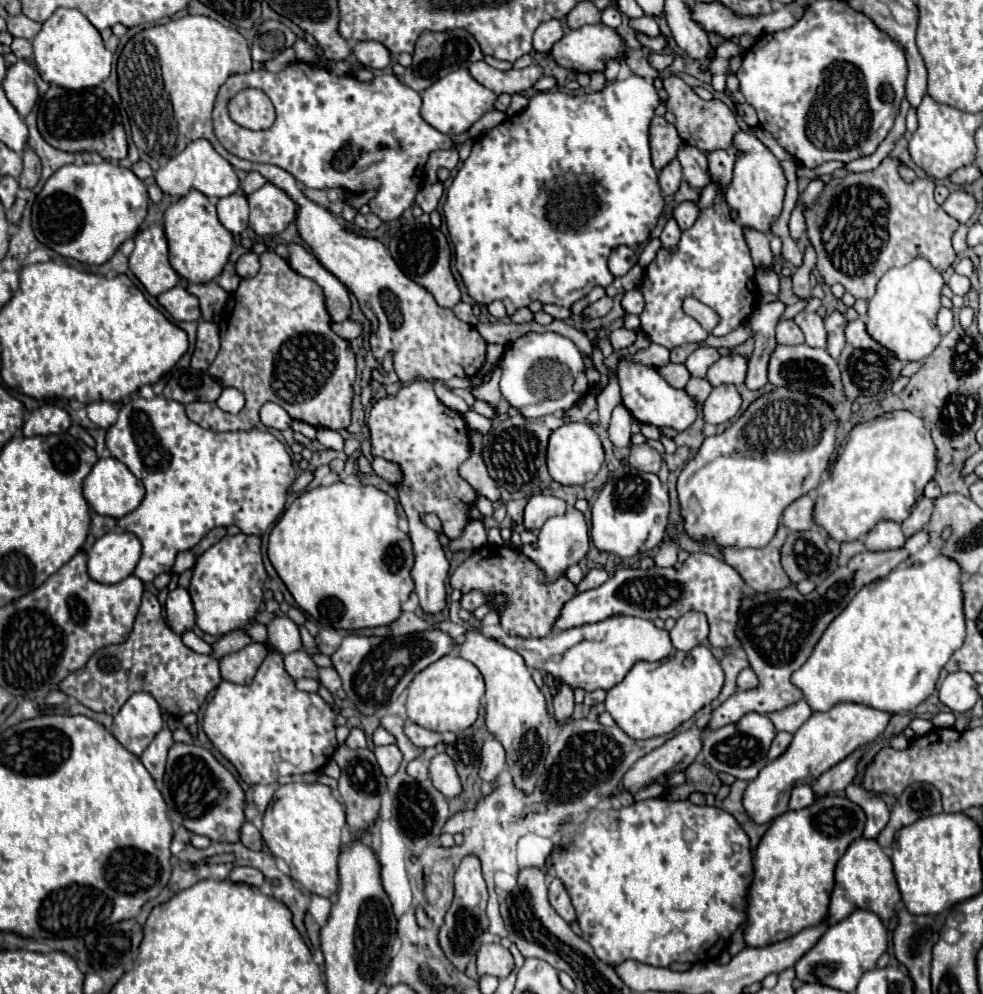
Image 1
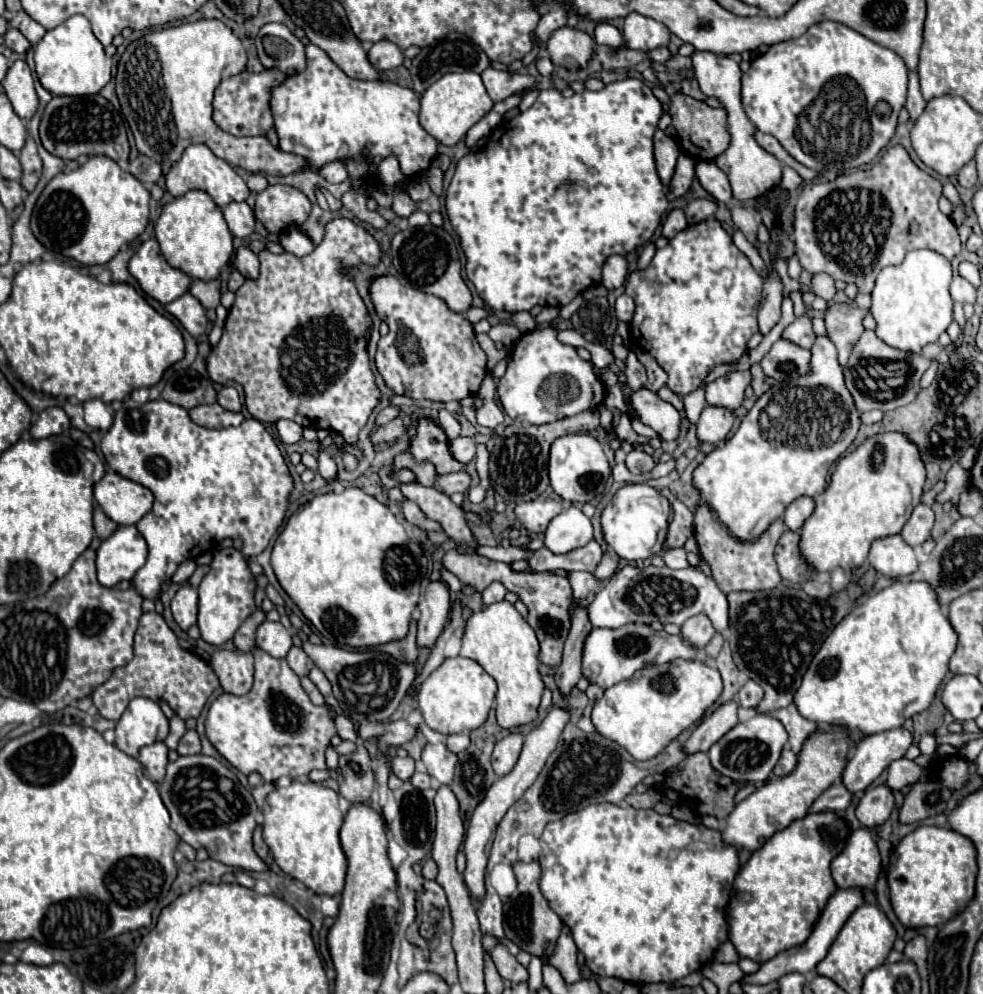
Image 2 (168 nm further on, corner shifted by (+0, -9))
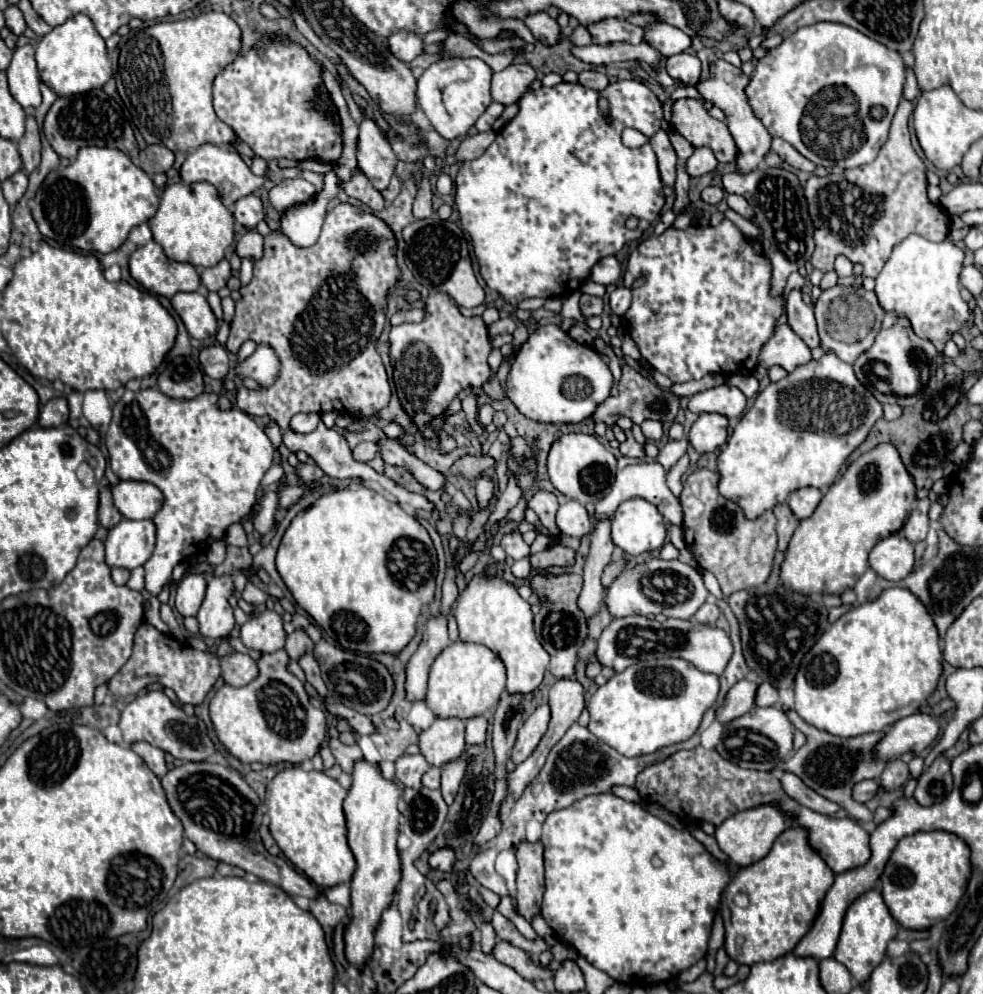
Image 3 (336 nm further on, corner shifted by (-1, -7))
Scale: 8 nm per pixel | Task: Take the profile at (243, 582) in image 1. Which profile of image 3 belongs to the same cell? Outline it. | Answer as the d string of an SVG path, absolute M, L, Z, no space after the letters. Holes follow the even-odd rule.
M230 575L212 577L208 581L206 599L196 615L198 625L200 625L200 633L204 637L222 639L232 631L234 613L228 603L228 599L232 597L232 591L234 591L234 583L232 583Z

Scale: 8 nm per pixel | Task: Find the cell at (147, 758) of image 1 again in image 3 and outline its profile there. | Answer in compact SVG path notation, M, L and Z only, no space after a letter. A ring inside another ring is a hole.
M146 741L132 743L130 749L132 749L134 753L138 753L138 755L144 759L144 763L148 765L148 769L150 769L154 775L164 777L164 775L168 773L168 769L166 769L166 761L164 761L164 751L162 751L162 749L154 747L154 745L146 743Z

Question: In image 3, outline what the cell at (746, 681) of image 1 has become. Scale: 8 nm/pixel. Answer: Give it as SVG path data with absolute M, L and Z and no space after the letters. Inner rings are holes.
M762 683L756 693L756 705L768 707L768 705L776 705L776 703L778 703L778 689L770 683Z

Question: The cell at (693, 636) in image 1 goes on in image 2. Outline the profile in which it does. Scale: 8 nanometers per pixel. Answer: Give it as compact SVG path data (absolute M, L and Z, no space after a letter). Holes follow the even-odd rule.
M695 615L681 625L681 637L687 639L695 649L703 649L711 641L713 633L715 629L705 615Z

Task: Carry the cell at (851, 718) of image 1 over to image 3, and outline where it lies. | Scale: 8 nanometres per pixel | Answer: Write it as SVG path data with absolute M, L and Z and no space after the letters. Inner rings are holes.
M754 807L752 811L742 811L740 815L732 815L732 819L726 819L720 827L716 827L716 841L720 849L738 865L738 867L748 867L756 861L760 861L764 855L768 855L774 839L792 825L786 815L780 815L776 807Z

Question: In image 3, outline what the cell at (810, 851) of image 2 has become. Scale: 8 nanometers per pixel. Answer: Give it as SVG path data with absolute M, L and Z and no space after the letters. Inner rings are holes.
M790 827L774 841L770 853L752 867L738 869L728 887L722 893L726 939L724 949L730 959L740 965L754 965L760 961L774 961L794 951L796 943L808 933L816 919L820 903L834 883L832 869L808 847L804 831ZM746 893L750 905L746 909L736 907L732 897Z

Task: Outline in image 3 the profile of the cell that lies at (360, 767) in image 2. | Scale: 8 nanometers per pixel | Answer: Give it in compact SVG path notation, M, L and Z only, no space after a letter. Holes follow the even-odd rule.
M330 737L330 739L328 739L328 747L330 747L332 755L336 757L336 763L338 763L346 773L352 773L354 761L356 761L356 759L362 759L362 751L360 751L358 745L344 745L344 743L340 743L338 739Z

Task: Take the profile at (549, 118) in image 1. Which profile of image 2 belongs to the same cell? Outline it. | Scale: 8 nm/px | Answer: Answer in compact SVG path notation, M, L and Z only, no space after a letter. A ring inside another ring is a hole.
M639 79L615 81L601 91L585 89L573 97L549 89L541 91L527 111L495 127L481 151L457 163L445 207L467 259L467 279L485 305L507 313L531 311L535 305L565 307L579 293L601 283L601 269L609 255L629 253L653 237L669 207L655 171L653 141L647 141L661 113L659 99Z

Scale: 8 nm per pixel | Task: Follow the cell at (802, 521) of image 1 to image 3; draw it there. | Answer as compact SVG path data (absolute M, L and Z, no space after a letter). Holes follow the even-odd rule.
M802 487L792 491L792 495L788 497L788 505L794 511L794 515L798 519L806 519L814 513L814 509L818 507L822 499L822 491L816 487Z

